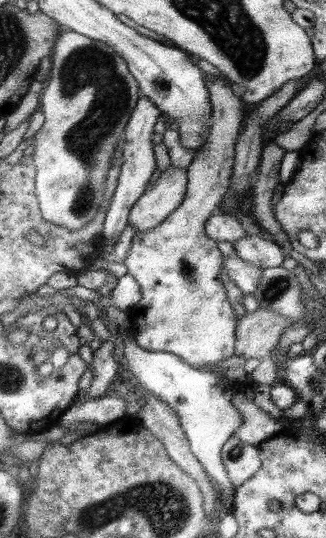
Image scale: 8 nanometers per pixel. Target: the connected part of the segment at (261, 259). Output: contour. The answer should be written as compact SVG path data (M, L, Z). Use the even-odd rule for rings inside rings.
M245 234L234 247L235 256L263 269L281 266L284 259L283 245L262 235Z

